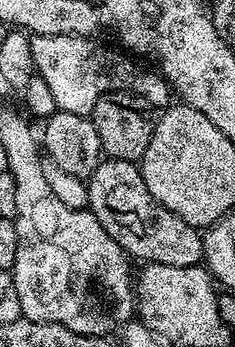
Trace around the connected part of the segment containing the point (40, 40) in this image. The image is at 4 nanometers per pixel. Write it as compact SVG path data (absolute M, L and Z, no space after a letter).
M32 34L31 40L30 52L34 52L36 73L46 80L57 110L74 112L74 116L89 116L103 94L113 92L134 94L152 108L164 108L173 101L174 91L163 74L139 66L132 59L135 57L119 49L111 50L96 42L100 40L95 37L82 34Z

